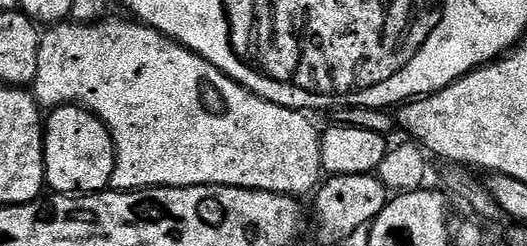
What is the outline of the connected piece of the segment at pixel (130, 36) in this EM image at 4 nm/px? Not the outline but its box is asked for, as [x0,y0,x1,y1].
[31,17,323,197]

